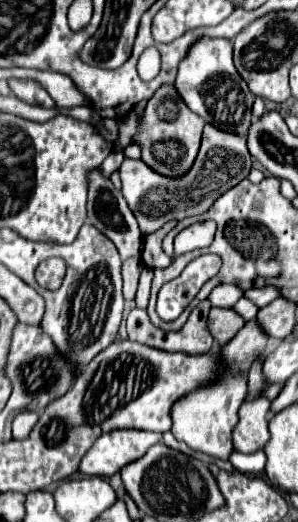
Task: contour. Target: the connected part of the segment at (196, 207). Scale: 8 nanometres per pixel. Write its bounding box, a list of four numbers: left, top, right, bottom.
[120,125,252,235]

